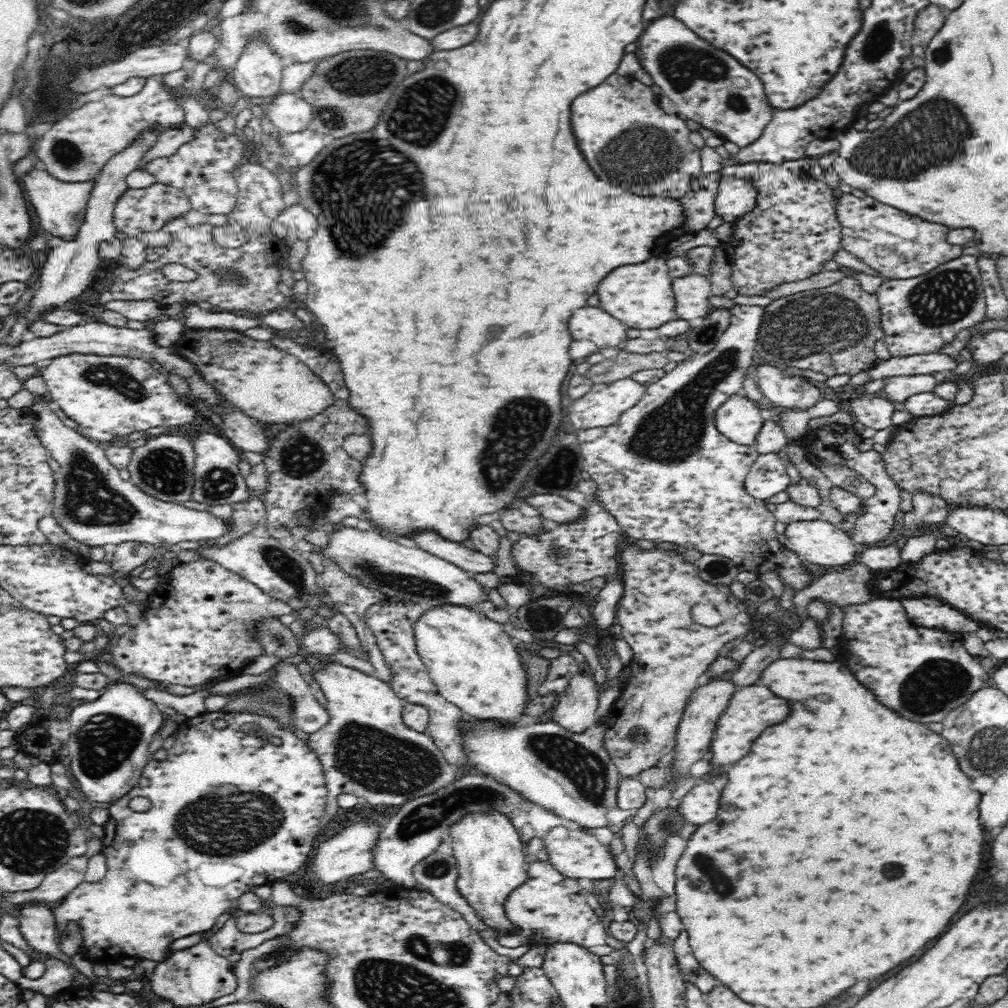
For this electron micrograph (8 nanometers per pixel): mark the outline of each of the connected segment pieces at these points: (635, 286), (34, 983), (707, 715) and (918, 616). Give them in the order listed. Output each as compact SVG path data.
M657 255L644 264L616 268L598 286L600 308L624 322L627 328L660 328L662 324L678 319L671 279L667 261Z
M40 953L40 960L45 966L44 976L36 980L21 976L16 981L21 990L42 992L48 998L71 990L71 983L75 980L75 974L70 965L51 954Z
M713 677L700 684L690 695L685 711L681 716L680 724L676 733L677 743L675 744L673 756L673 770L678 777L688 774L690 766L700 760L710 750L710 742L714 738L714 728L720 718L720 714L726 710L732 695L737 690L735 682L730 678Z
M932 597L902 599L901 603L906 617L916 627L962 634L976 633L981 628L980 623Z

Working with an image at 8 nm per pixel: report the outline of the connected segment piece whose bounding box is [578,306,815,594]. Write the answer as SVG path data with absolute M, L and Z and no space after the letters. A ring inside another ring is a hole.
M734 306L730 310L730 324L728 328L719 337L714 348L706 354L698 354L696 359L684 360L672 370L665 374L663 378L646 385L646 391L643 398L630 409L625 410L618 418L618 423L610 427L590 428L589 430L578 431L578 443L580 444L583 456L583 468L590 473L591 479L598 484L598 499L600 505L606 509L621 526L621 531L629 540L648 540L657 547L664 546L672 549L683 549L701 552L703 555L716 555L730 558L738 572L754 572L756 576L773 571L780 578L784 587L792 587L794 594L798 591L808 588L815 580L814 574L805 566L803 560L792 550L786 548L778 539L778 533L774 529L777 518L767 510L766 502L760 501L752 496L745 489L744 481L748 471L760 454L755 449L755 445L746 446L736 444L726 439L715 426L715 412L718 408L728 400L728 397L742 392L745 374L751 372L750 366L754 360L755 347L757 346L758 330L761 326L762 318L764 318L764 308L760 306Z

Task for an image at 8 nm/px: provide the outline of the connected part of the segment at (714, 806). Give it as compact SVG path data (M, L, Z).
M711 780L698 782L680 800L678 813L688 824L700 826L704 822L714 820L718 810L720 790L714 788Z

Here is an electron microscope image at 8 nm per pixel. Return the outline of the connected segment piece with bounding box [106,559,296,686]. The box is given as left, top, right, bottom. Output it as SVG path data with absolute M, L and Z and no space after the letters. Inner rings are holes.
M210 559L176 565L163 577L147 598L140 622L120 635L106 651L112 655L112 663L126 673L140 674L144 678L167 685L196 686L202 682L220 682L240 676L246 658L264 655L264 649L248 633L253 621L264 616L294 614L296 610L285 602L265 595L260 588L243 576L224 568Z

